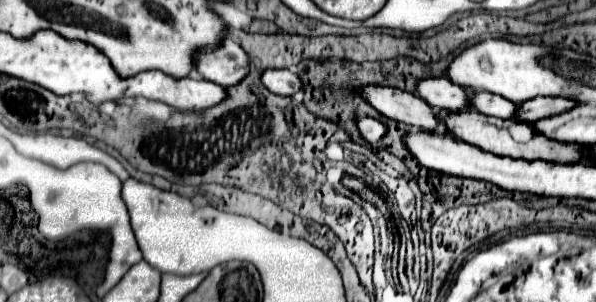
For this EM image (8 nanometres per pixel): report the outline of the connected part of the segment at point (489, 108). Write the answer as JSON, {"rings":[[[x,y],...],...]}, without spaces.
{"rings":[[[489,91],[475,93],[471,99],[471,105],[483,115],[491,115],[491,117],[499,117],[499,119],[515,119],[517,109],[519,109],[519,103],[507,101],[505,97],[499,97]]]}

